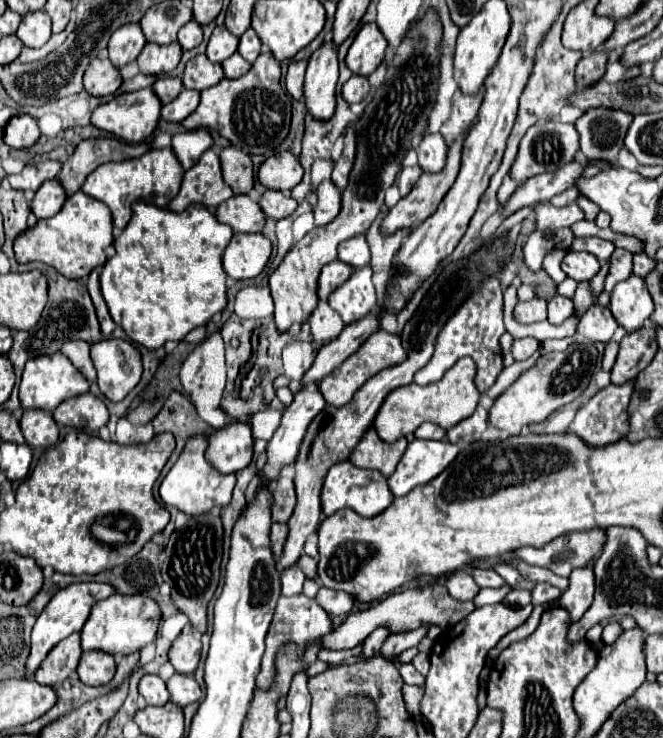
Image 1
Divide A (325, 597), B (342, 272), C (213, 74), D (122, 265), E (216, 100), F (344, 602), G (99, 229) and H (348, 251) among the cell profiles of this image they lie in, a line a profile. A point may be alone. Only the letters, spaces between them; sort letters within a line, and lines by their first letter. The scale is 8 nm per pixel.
A F
B
C
D
E
G
H

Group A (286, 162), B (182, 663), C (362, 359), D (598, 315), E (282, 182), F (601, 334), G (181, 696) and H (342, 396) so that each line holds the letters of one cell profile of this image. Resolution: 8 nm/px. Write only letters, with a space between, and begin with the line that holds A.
A E
B
C H
D F
G

